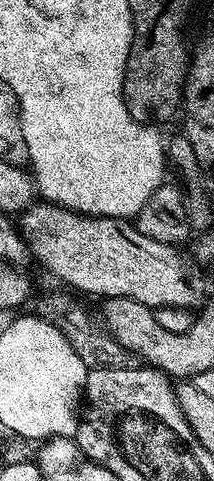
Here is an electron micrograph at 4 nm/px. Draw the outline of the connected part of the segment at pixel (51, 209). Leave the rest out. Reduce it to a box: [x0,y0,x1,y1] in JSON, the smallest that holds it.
[18,204,196,308]

